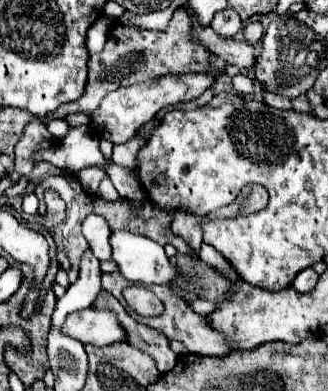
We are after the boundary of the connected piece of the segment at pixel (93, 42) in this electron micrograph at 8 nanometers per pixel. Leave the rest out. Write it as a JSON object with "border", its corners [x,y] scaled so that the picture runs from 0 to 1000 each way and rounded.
{"border":[[[308,41],[265,82],[265,123],[271,138],[296,138],[302,128],[314,128],[320,107],[326,107],[326,82],[332,82],[332,41]]]}

